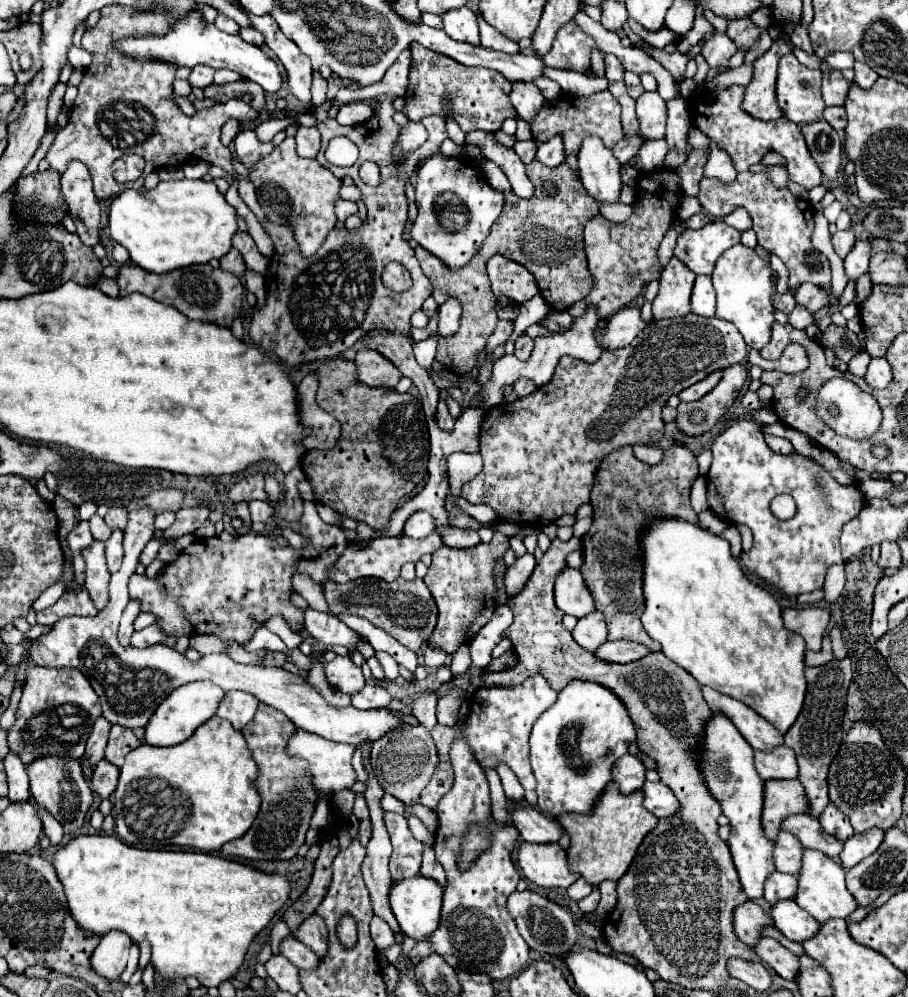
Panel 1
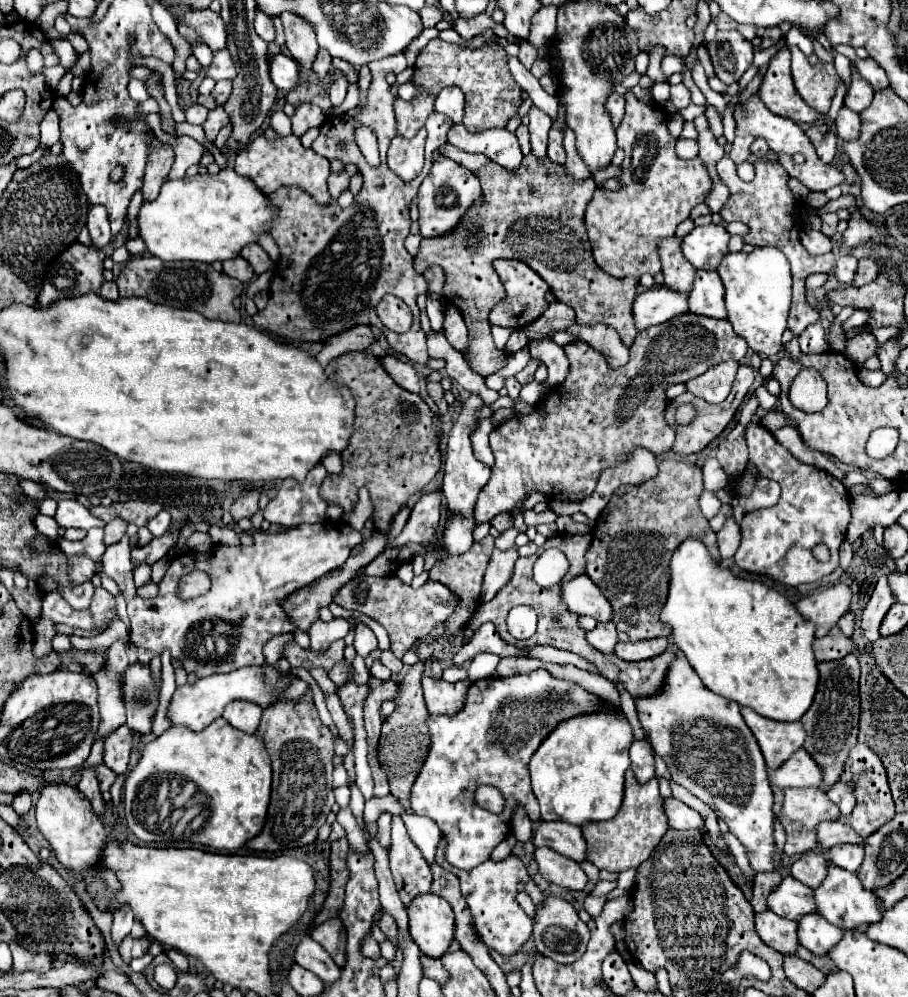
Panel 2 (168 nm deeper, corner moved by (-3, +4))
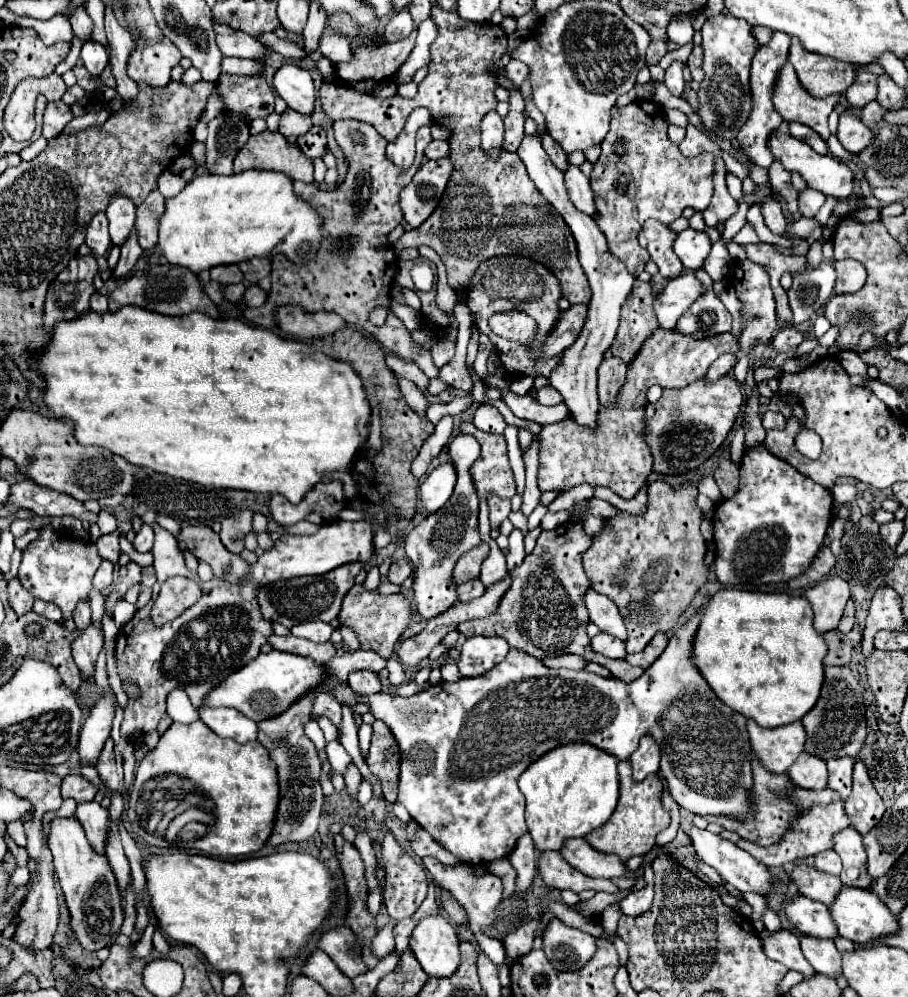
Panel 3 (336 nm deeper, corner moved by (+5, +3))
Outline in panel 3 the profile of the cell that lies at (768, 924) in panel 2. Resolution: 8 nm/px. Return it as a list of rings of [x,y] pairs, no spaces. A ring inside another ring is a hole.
[[[782,929],[782,931],[778,931],[778,935],[770,935],[770,937],[766,935],[766,931],[762,931],[760,937],[764,941],[764,951],[772,961],[778,961],[778,963],[786,965],[788,969],[802,973],[804,979],[812,979],[816,975],[812,965],[802,955],[800,939],[792,931]]]

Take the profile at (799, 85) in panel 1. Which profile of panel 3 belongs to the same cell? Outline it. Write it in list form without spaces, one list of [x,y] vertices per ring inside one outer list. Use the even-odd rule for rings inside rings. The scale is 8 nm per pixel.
[[[792,39],[790,59],[788,59],[800,83],[814,97],[826,97],[834,93],[844,93],[856,79],[856,69],[850,63],[838,63],[836,59],[806,51],[798,39]]]

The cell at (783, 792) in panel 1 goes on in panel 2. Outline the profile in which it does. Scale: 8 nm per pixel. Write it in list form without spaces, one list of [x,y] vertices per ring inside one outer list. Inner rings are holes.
[[[784,788],[784,800],[782,800],[782,808],[776,814],[780,824],[786,830],[786,844],[784,844],[784,854],[786,856],[798,856],[810,850],[818,848],[818,842],[814,838],[814,830],[818,822],[824,820],[838,820],[838,808],[834,806],[834,802],[830,802],[826,798],[826,792],[820,788]]]

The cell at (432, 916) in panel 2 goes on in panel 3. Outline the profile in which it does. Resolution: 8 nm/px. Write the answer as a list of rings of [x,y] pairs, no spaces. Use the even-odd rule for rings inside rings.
[[[426,917],[410,937],[410,949],[430,977],[450,977],[460,967],[456,929],[442,917]]]

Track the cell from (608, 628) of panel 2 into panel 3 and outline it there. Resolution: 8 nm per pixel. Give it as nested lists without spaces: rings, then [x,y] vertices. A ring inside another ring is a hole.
[[[598,633],[596,637],[592,637],[592,649],[596,653],[602,653],[602,655],[612,657],[612,659],[624,659],[626,657],[624,643],[620,639],[614,639],[612,635],[606,635],[606,633]]]

